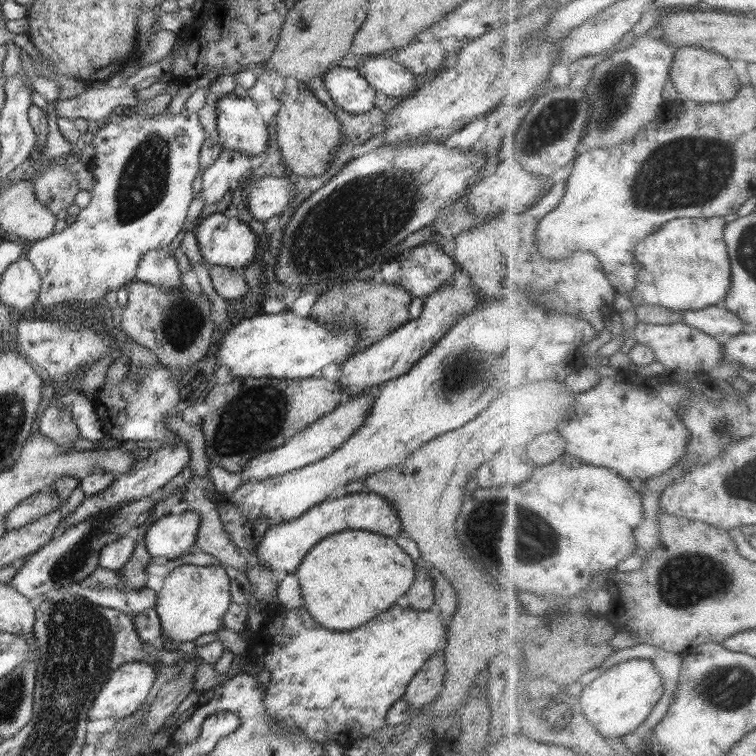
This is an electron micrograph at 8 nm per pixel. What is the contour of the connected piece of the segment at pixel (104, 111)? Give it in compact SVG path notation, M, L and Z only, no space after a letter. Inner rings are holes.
M126 81L118 87L106 85L102 89L89 88L72 99L56 99L53 103L59 117L66 117L71 121L76 118L100 121L109 117L114 111L140 104L140 100L134 86Z

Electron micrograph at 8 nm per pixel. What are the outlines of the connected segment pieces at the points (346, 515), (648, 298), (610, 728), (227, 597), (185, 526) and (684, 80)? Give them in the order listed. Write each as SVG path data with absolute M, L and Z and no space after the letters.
M345 493L344 496L336 499L325 499L322 503L304 512L299 518L268 528L262 539L257 542L256 555L250 559L248 569L255 564L264 564L277 572L294 573L306 554L322 538L344 530L368 530L387 537L396 537L404 533L397 510L386 498L375 493L352 495Z
M718 216L678 218L666 224L658 234L644 238L636 252L641 264L638 303L685 312L724 305L733 286L732 257L726 242L727 226L724 217Z
M634 658L613 666L598 677L596 682L586 686L583 692L582 706L586 716L606 738L624 737L636 732L654 712L654 706L660 704L666 694L666 680L652 660Z
M186 564L166 575L157 591L154 609L160 618L164 637L177 644L195 641L204 634L218 633L223 628L223 616L232 603L230 578L224 568Z
M198 512L164 516L147 531L144 543L151 557L176 559L187 555L201 526Z
M696 46L680 47L671 71L672 81L683 99L692 99L701 103L728 102L738 98L743 88L742 80L732 66L732 59L714 50Z

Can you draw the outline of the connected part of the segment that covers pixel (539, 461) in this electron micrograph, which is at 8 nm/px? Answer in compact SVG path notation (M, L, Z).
M556 430L550 434L538 436L528 446L532 463L537 467L546 466L556 462L560 456L567 453L569 442L566 437Z

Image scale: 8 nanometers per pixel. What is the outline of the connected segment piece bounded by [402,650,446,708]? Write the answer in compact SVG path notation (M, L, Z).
M442 650L426 660L426 664L408 683L402 697L414 708L430 705L442 691L444 673L446 673L446 666L444 666L444 650Z

